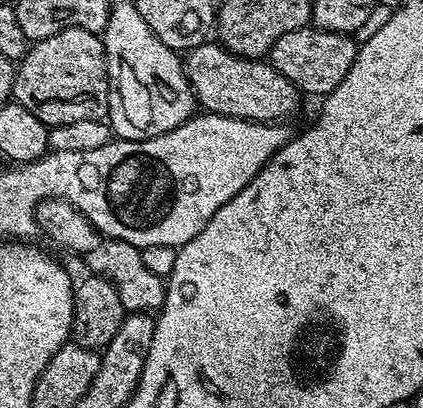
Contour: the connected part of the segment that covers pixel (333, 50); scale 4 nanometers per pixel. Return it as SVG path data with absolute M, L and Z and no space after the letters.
M308 26L277 38L269 53L269 63L275 67L275 71L289 78L289 82L293 82L300 93L312 92L316 98L322 98L341 86L341 78L349 74L349 66L353 66L358 52L359 45L348 33Z

